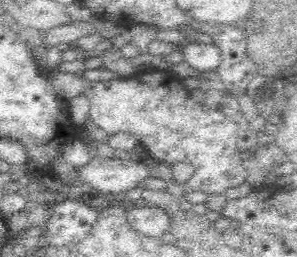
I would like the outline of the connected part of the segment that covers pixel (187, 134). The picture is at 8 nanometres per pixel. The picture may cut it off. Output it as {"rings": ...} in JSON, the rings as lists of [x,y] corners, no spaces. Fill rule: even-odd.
{"rings":[[[152,71],[126,81],[96,82],[92,89],[84,93],[91,101],[90,121],[111,135],[120,132],[133,134],[146,145],[148,153],[158,162],[191,163],[194,172],[184,186],[195,198],[224,195],[230,188],[254,181],[256,171],[250,171],[252,179],[246,179],[248,173],[242,165],[242,145],[246,145],[246,139],[236,131],[239,122],[226,117],[224,109],[220,111],[218,108],[210,109],[210,119],[202,119],[208,109],[204,109],[202,102],[196,103],[194,98],[190,99],[190,91],[186,91],[183,82],[168,71],[168,81],[164,89],[160,87],[162,79],[162,71]]]}

